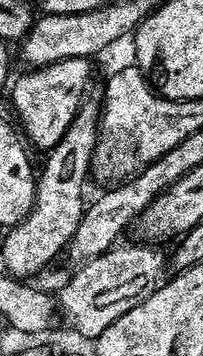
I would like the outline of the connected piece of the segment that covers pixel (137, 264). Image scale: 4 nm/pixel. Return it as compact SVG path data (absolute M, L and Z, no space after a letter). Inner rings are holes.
M148 242L124 243L117 243L98 258L84 261L65 282L64 289L58 292L59 315L63 319L65 316L80 336L100 336L104 325L109 324L115 316L121 316L132 308L133 302L156 291L165 275L166 256L156 249L159 247Z

